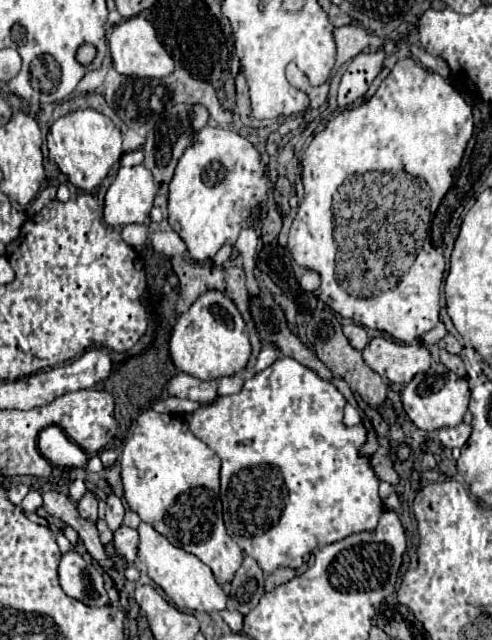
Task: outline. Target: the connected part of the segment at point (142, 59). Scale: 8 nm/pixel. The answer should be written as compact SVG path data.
M133 16L133 18L127 18L121 24L117 24L109 36L109 48L111 48L111 58L115 64L115 70L123 72L125 76L165 78L165 76L173 73L173 60L175 67L181 60L179 50L177 50L177 58L167 54L167 50L157 40L155 28L143 16Z

